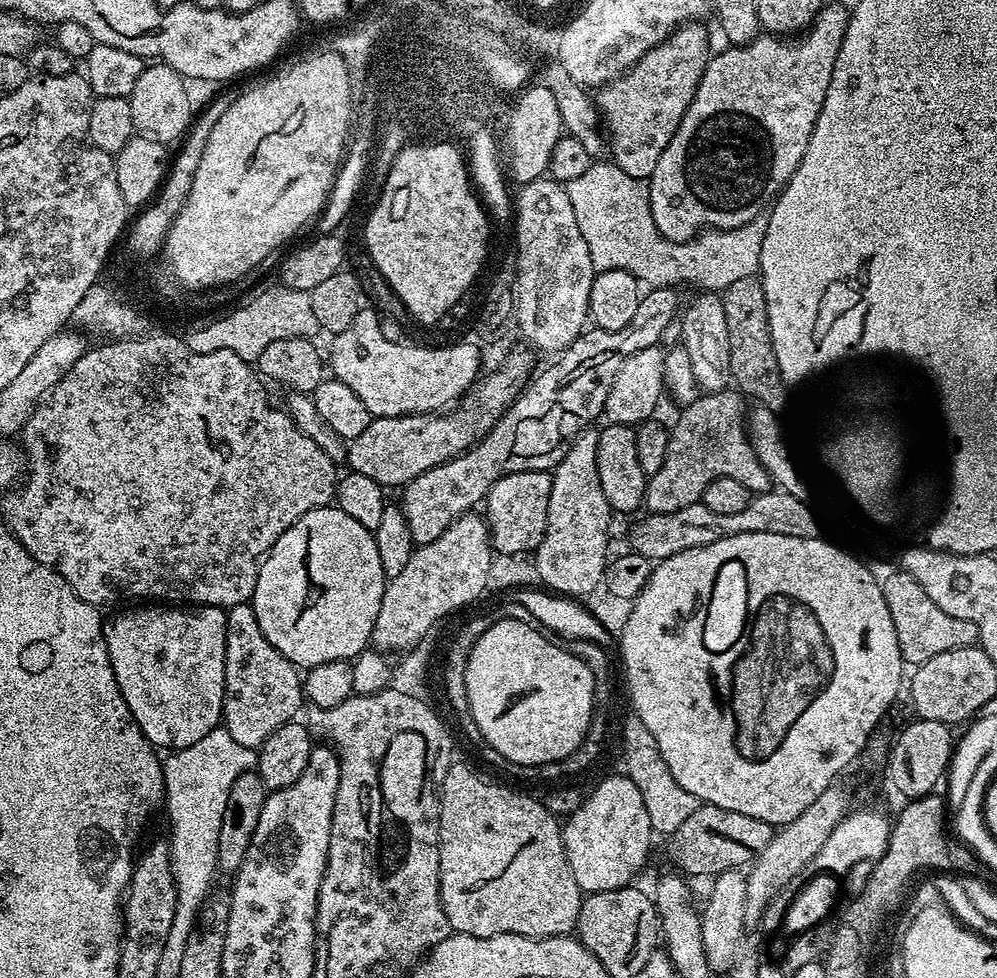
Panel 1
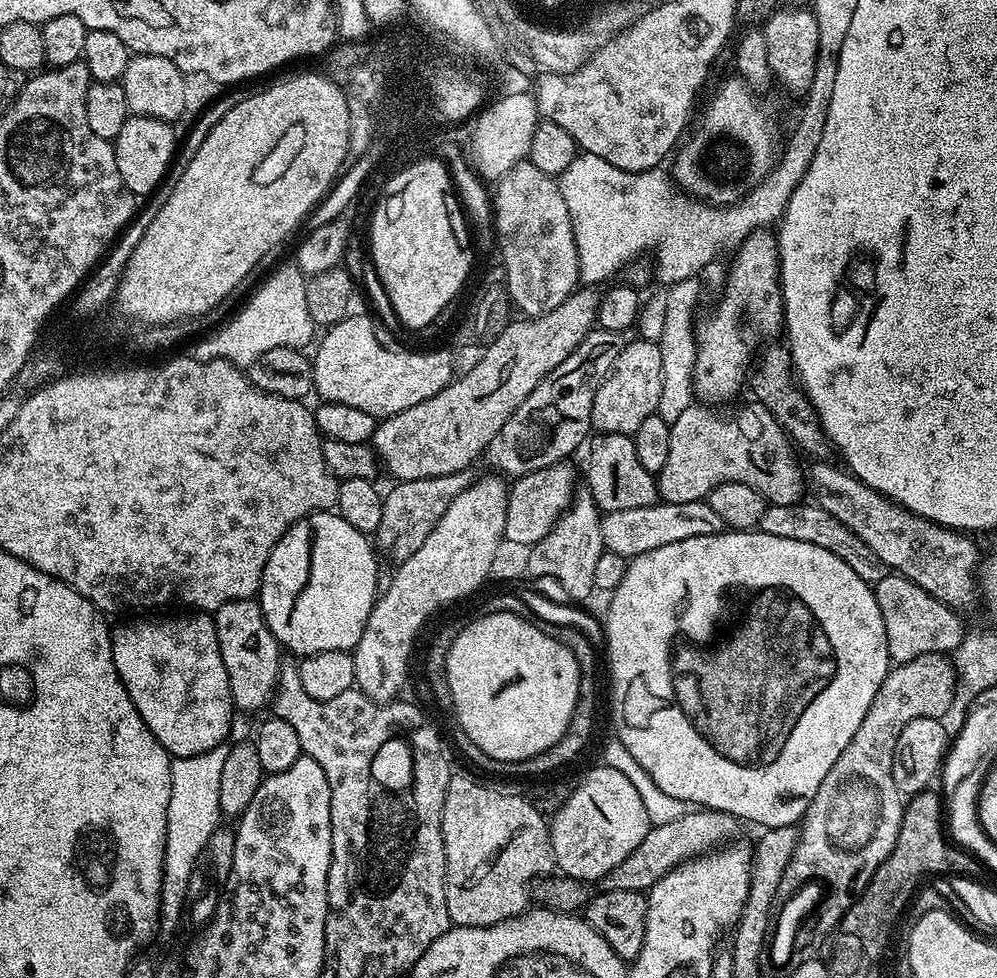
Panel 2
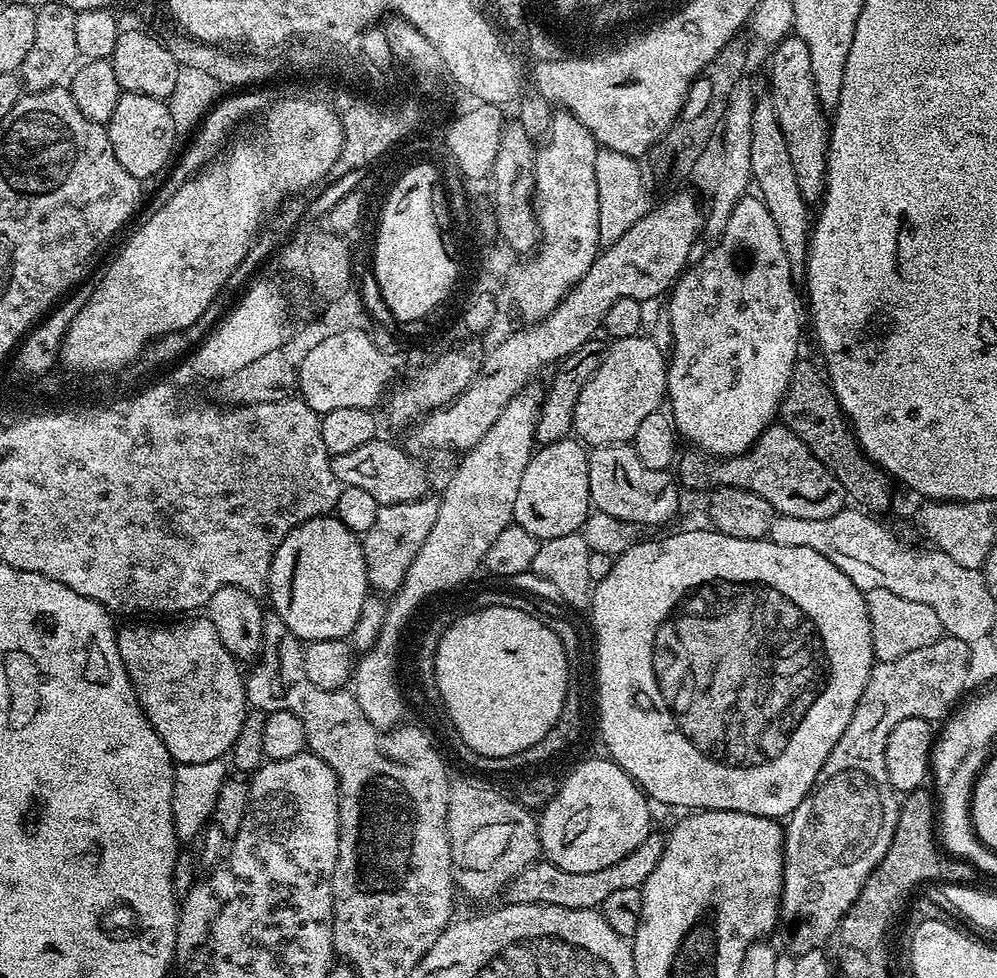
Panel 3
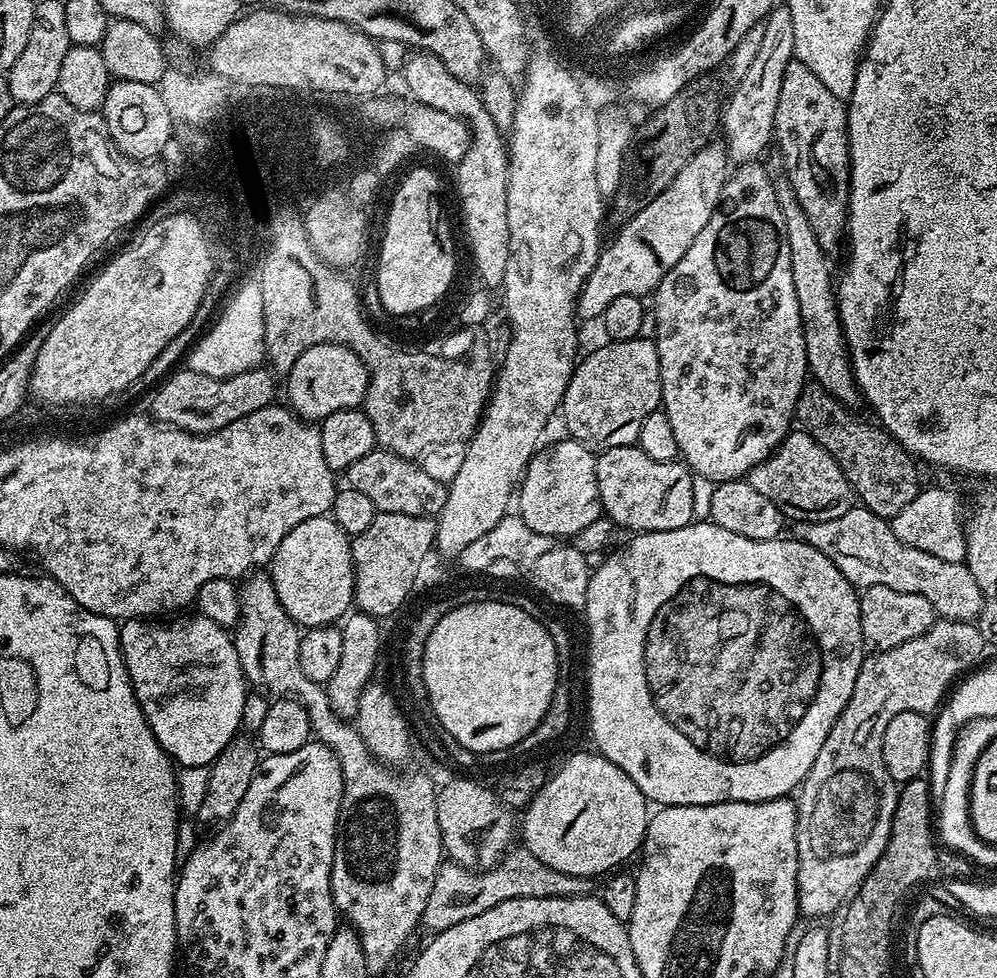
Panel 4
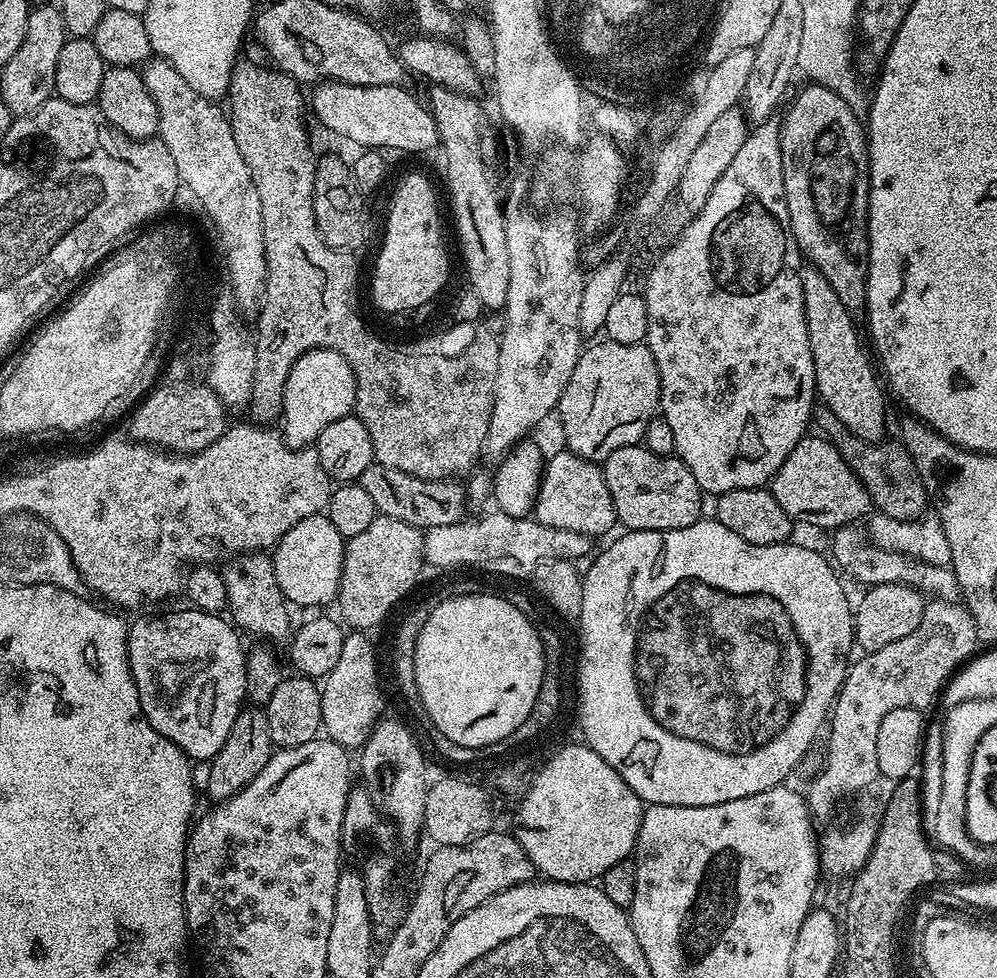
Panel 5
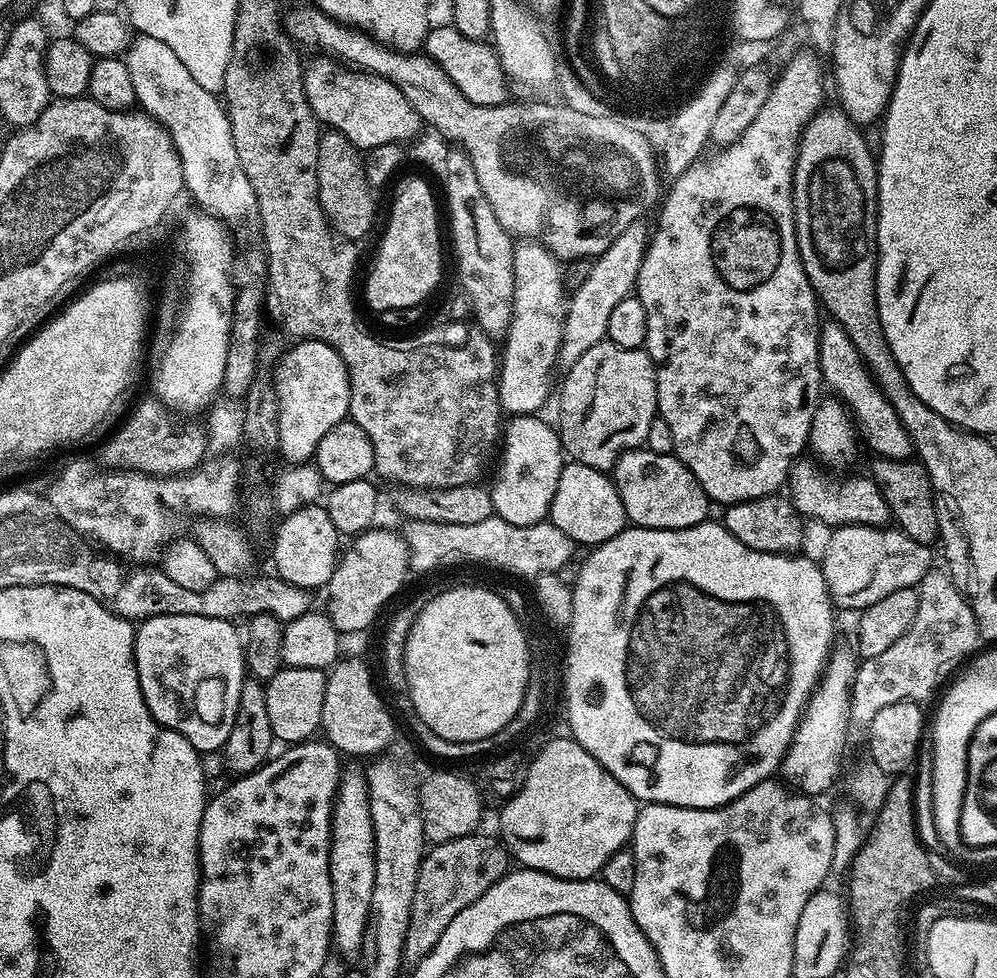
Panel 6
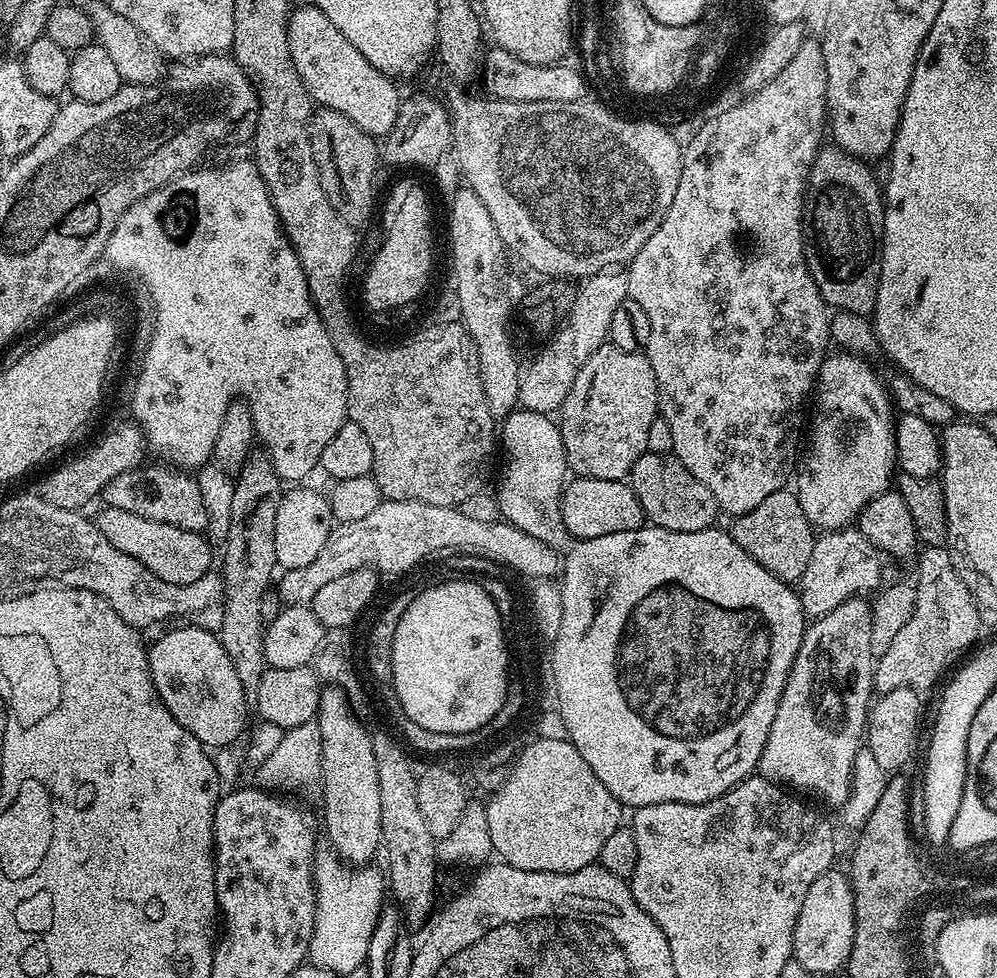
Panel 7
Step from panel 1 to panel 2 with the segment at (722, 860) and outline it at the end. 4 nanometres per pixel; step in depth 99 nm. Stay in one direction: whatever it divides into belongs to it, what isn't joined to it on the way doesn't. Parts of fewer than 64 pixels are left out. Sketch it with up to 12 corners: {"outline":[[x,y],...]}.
{"outline":[[701,807],[652,825],[599,891],[647,893],[735,841],[741,821]]}

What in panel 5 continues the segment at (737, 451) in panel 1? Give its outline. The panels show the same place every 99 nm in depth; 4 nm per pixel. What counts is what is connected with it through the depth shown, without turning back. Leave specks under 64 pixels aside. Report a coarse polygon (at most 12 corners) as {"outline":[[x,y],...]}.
{"outline":[[806,434],[770,491],[792,521],[835,530],[873,511],[835,446]]}

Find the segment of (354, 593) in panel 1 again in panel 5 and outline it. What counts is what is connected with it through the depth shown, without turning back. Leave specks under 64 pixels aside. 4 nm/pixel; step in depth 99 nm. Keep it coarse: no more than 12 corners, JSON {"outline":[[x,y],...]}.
{"outline":[[302,518],[271,553],[289,605],[339,597],[346,537]]}

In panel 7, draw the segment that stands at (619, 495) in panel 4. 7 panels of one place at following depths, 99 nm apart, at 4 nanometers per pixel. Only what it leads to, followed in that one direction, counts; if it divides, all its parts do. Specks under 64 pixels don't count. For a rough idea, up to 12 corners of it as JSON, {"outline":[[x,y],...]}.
{"outline":[[645,452],[630,483],[675,532],[717,523],[714,494],[671,455]]}

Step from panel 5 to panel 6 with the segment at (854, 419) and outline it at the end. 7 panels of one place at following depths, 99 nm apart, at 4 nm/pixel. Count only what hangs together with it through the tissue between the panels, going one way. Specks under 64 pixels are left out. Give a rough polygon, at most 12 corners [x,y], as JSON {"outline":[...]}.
{"outline":[[844,327],[820,330],[820,375],[885,460],[913,455],[902,418]]}

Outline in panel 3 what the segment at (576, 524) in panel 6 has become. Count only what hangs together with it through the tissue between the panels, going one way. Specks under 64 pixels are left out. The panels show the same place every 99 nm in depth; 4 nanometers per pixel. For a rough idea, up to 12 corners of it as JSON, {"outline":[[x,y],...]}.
{"outline":[[576,438],[537,447],[515,527],[540,542],[580,532],[593,507]]}

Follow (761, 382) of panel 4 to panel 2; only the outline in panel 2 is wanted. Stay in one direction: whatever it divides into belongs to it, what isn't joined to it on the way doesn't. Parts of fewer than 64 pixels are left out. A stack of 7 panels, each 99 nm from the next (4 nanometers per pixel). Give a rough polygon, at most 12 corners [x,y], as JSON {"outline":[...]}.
{"outline":[[753,230],[695,325],[695,395],[723,405],[748,339],[784,327],[780,248]]}

